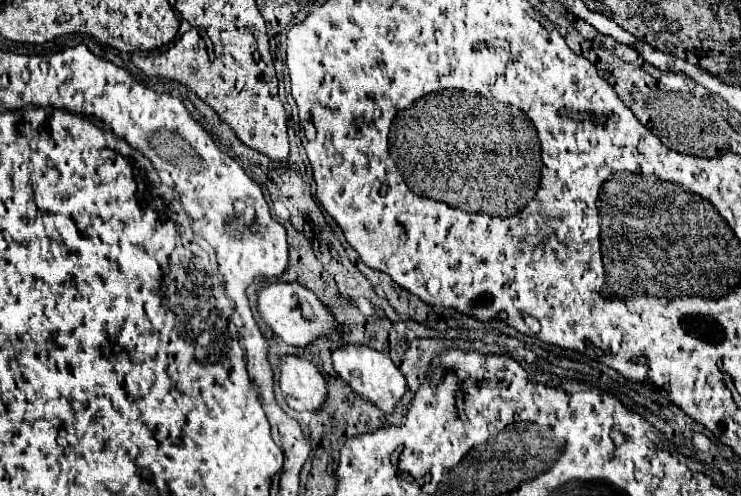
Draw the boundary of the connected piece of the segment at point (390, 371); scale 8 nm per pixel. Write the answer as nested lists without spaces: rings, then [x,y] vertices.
[[[344,346],[336,348],[332,352],[332,362],[334,370],[340,374],[340,378],[362,398],[372,402],[376,408],[380,408],[384,414],[394,414],[396,406],[400,404],[400,398],[406,392],[406,378],[402,372],[394,366],[388,354],[382,354],[378,350],[372,350],[368,346]]]

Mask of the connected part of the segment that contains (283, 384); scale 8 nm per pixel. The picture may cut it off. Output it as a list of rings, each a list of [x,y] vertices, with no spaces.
[[[284,356],[280,362],[280,388],[288,406],[296,412],[320,412],[328,396],[320,370],[298,356]]]

